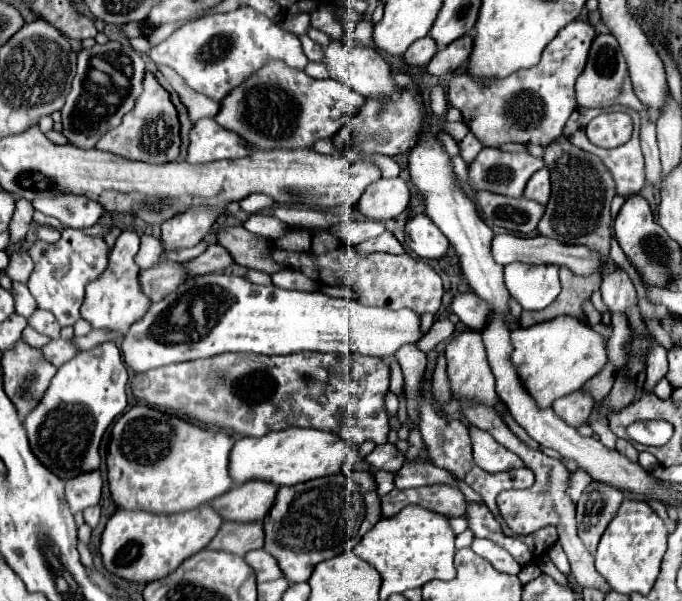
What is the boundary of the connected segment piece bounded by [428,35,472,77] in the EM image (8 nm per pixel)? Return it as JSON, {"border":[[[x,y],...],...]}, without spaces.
{"border":[[[464,35],[458,41],[450,43],[450,47],[446,47],[444,51],[438,49],[438,53],[428,63],[428,73],[440,77],[440,75],[456,71],[468,61],[470,51],[472,51],[472,35]]]}

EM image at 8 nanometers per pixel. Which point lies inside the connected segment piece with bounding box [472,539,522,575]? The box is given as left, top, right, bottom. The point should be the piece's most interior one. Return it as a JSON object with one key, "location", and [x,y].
{"location":[500,558]}

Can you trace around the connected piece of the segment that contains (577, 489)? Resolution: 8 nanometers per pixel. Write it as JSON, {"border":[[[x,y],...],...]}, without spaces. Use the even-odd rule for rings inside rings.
{"border":[[[578,469],[578,471],[572,471],[570,473],[570,497],[574,499],[574,501],[578,501],[578,497],[582,495],[582,491],[584,491],[584,487],[586,487],[586,483],[590,483],[592,479],[590,479],[590,475],[586,473],[586,471],[582,471]]]}

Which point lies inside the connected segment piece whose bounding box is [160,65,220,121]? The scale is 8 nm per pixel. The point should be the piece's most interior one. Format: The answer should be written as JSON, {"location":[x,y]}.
{"location":[199,106]}

